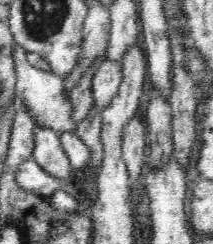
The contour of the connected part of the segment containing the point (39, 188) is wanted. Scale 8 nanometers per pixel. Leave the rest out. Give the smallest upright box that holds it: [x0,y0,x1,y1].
[17,158,70,196]

